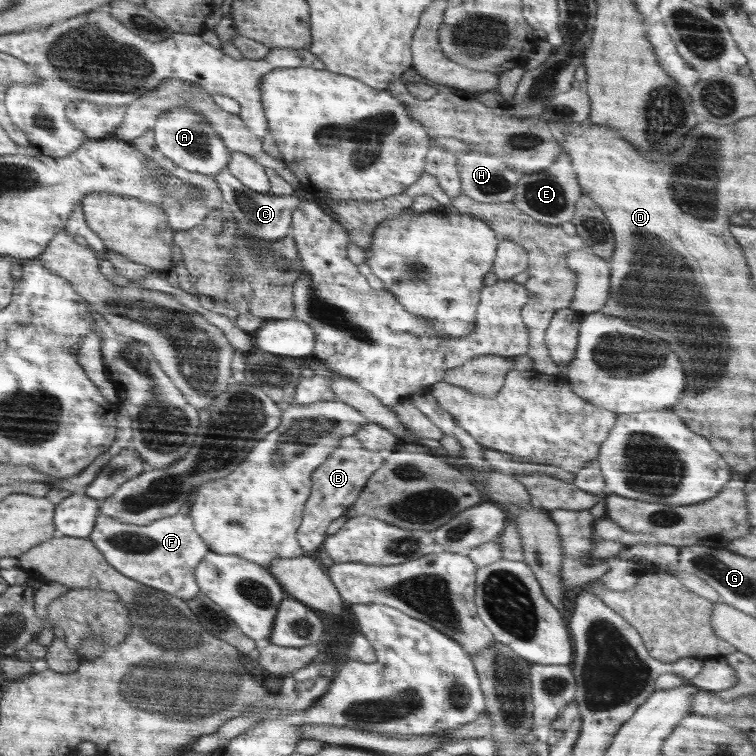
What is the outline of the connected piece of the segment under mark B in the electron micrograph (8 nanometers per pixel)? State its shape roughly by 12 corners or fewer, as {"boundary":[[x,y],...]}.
{"boundary":[[342,437],[314,470],[296,538],[315,555],[385,455]]}

